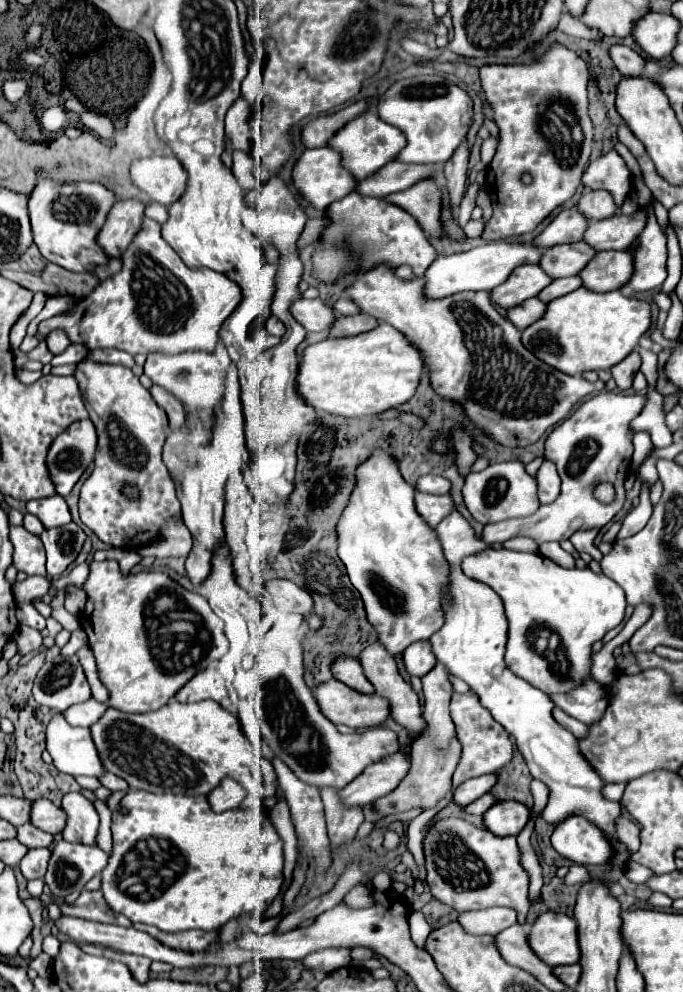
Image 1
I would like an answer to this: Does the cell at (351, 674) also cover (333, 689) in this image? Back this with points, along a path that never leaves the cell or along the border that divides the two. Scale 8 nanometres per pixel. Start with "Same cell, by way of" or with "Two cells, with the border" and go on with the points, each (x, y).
Two cells, with the border (334, 677), (343, 682), (343, 684), (349, 686), (349, 688), (356, 690), (357, 692), (362, 692), (363, 694), (368, 695), (374, 693)

